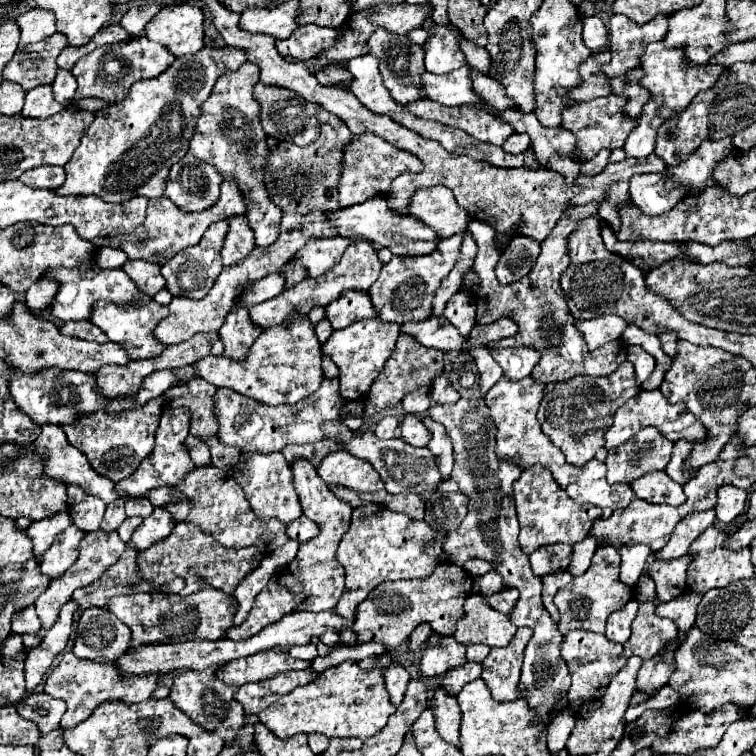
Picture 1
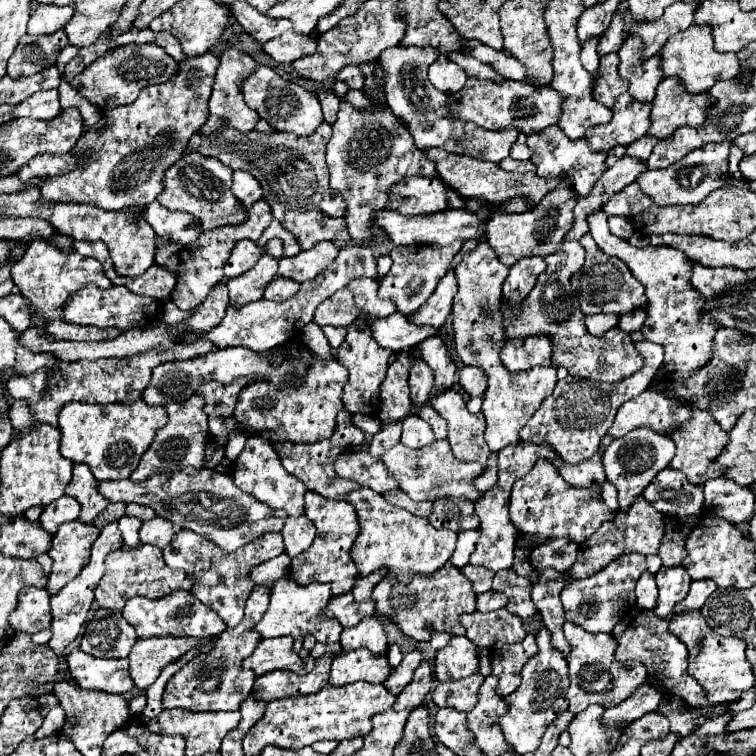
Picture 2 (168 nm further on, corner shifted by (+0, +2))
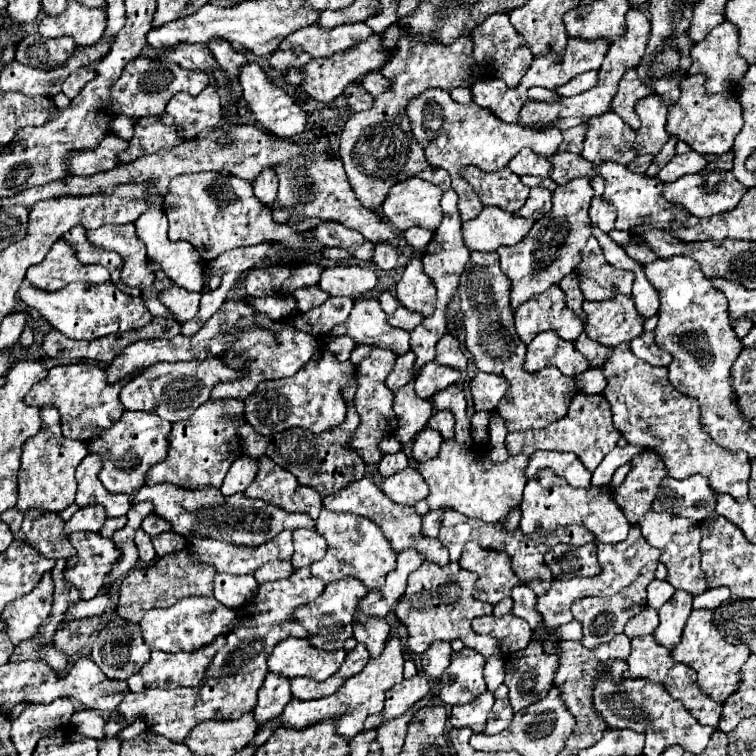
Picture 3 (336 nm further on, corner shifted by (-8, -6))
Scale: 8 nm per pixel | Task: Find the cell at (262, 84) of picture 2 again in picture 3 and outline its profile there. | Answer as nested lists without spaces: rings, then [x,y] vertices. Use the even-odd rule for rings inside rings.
[[[246,64],[242,68],[240,86],[242,86],[242,92],[244,92],[242,96],[244,96],[250,112],[254,114],[256,122],[262,124],[266,130],[270,130],[272,134],[276,134],[280,138],[292,138],[292,136],[298,136],[306,130],[308,112],[304,112],[300,108],[300,104],[288,92],[284,92],[280,86],[274,86],[272,80],[268,80],[266,72],[258,64]]]

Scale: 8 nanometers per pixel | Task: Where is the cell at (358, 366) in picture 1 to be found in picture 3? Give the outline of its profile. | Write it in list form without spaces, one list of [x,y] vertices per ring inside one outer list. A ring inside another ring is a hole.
[[[372,348],[370,354],[356,366],[356,396],[354,396],[354,408],[360,414],[360,426],[356,428],[350,444],[358,450],[358,454],[364,458],[366,464],[376,464],[382,458],[382,452],[378,450],[378,442],[384,434],[392,434],[396,430],[396,414],[392,410],[392,390],[384,384],[386,376],[392,372],[396,362],[396,356],[390,350]]]

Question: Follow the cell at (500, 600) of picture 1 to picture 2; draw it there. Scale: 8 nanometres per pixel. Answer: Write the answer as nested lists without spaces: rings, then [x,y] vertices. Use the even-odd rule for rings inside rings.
[[[484,592],[478,596],[478,610],[480,612],[492,612],[492,610],[498,610],[498,608],[506,608],[506,602],[508,598],[500,592]]]

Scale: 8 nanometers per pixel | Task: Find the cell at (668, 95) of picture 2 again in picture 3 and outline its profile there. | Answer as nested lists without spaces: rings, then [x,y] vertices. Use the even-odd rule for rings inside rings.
[[[686,76],[680,80],[680,98],[674,104],[670,104],[666,132],[686,142],[696,152],[722,154],[732,150],[734,138],[738,136],[742,124],[742,108],[736,100],[736,94],[720,92],[714,96],[706,96],[704,76]]]

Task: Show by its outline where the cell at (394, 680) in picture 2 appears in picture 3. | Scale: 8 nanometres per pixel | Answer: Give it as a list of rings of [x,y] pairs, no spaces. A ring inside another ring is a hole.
[[[416,674],[412,678],[406,678],[404,682],[392,686],[386,692],[386,706],[384,706],[384,720],[392,720],[398,718],[400,714],[404,714],[408,708],[412,708],[414,702],[418,702],[420,698],[424,698],[430,690],[430,684],[426,680],[426,676]]]

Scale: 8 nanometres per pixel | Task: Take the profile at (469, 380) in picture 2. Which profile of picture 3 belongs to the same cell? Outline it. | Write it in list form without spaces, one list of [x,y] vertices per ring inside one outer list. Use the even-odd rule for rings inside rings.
[[[478,372],[470,380],[470,394],[472,394],[476,410],[488,410],[488,412],[496,410],[506,390],[508,390],[508,382],[496,374]]]

